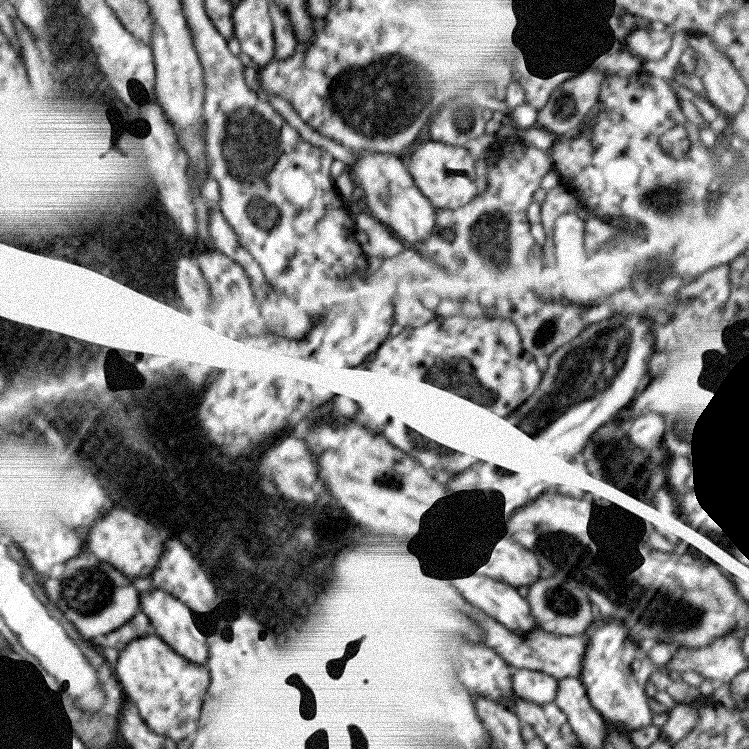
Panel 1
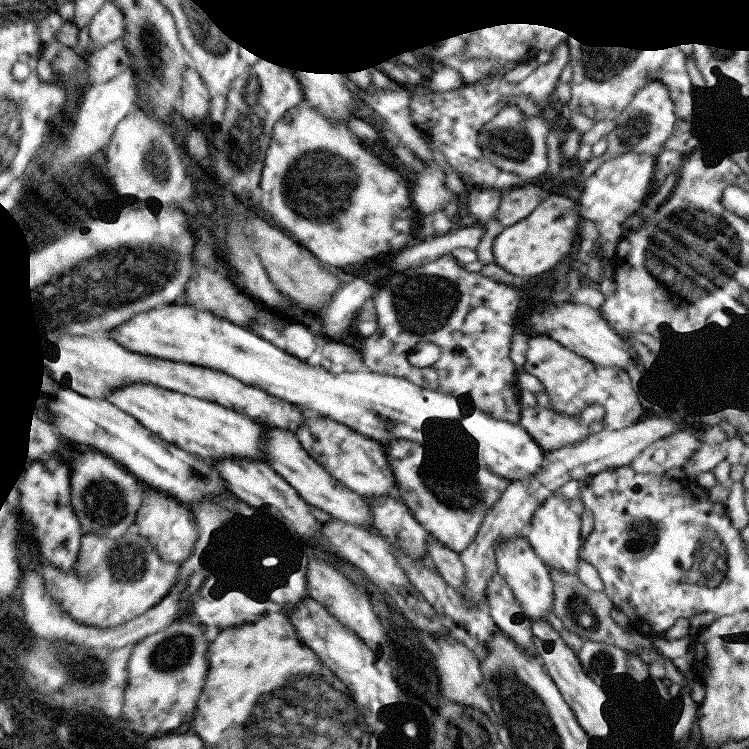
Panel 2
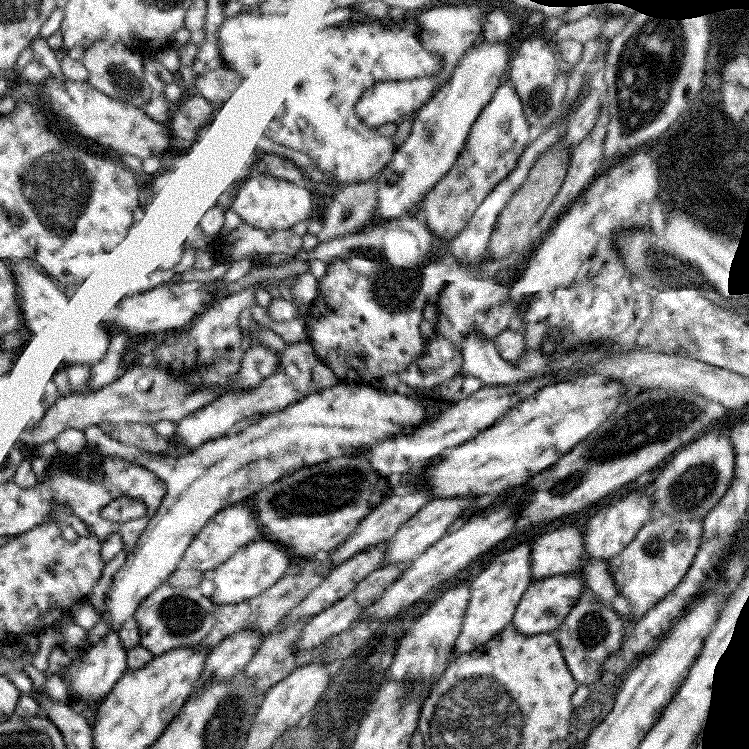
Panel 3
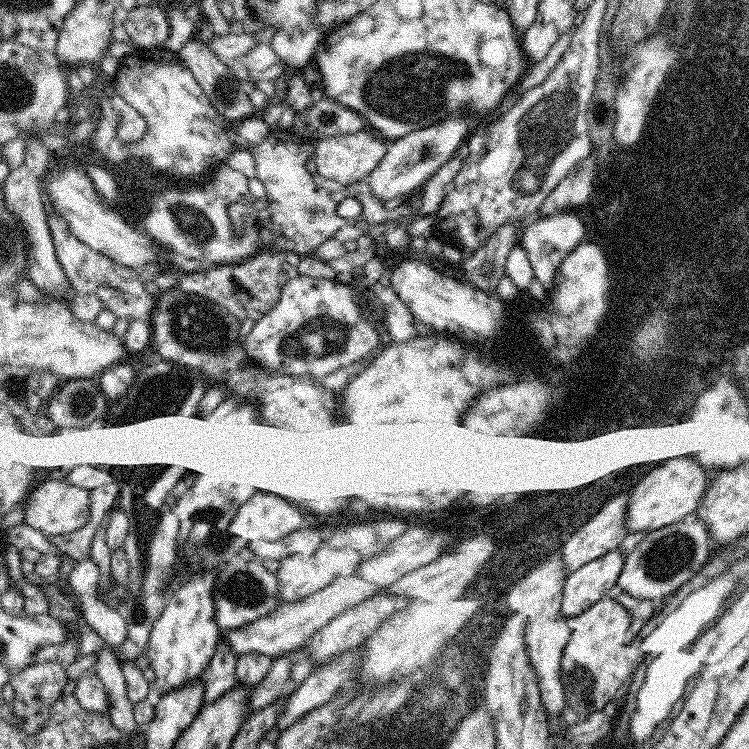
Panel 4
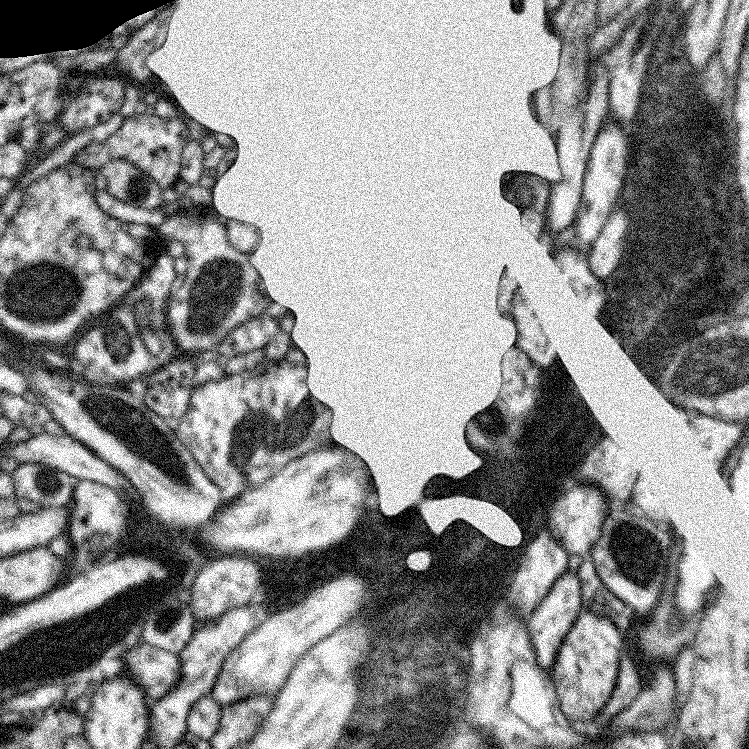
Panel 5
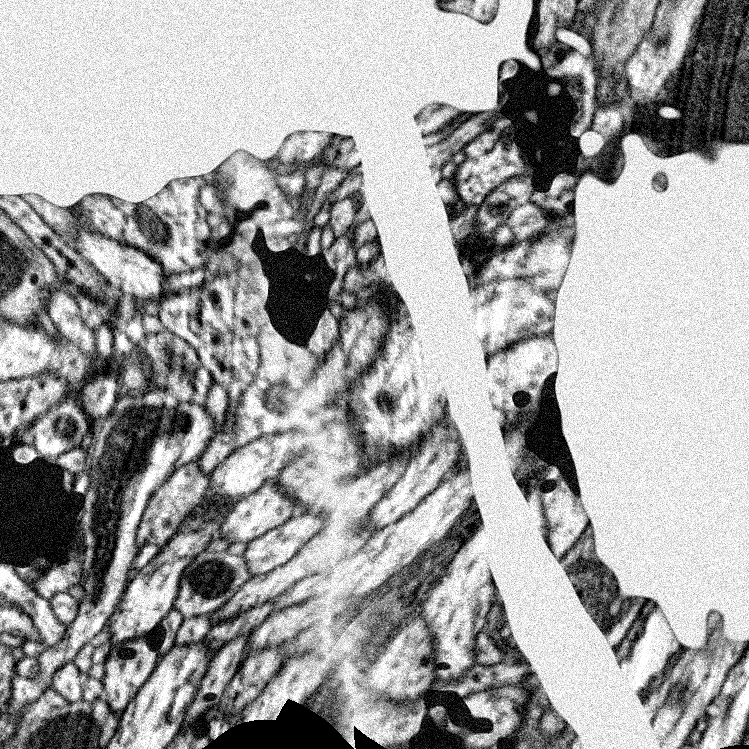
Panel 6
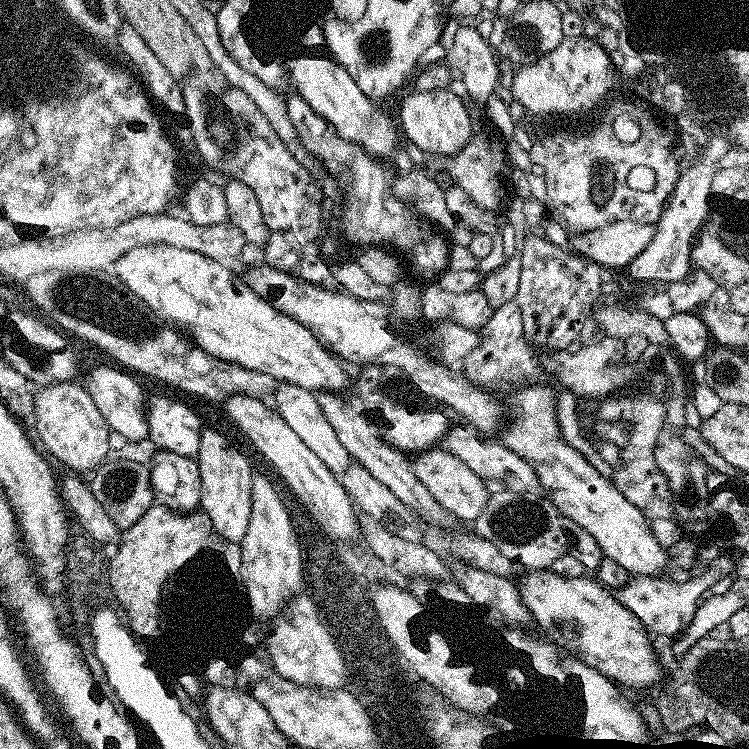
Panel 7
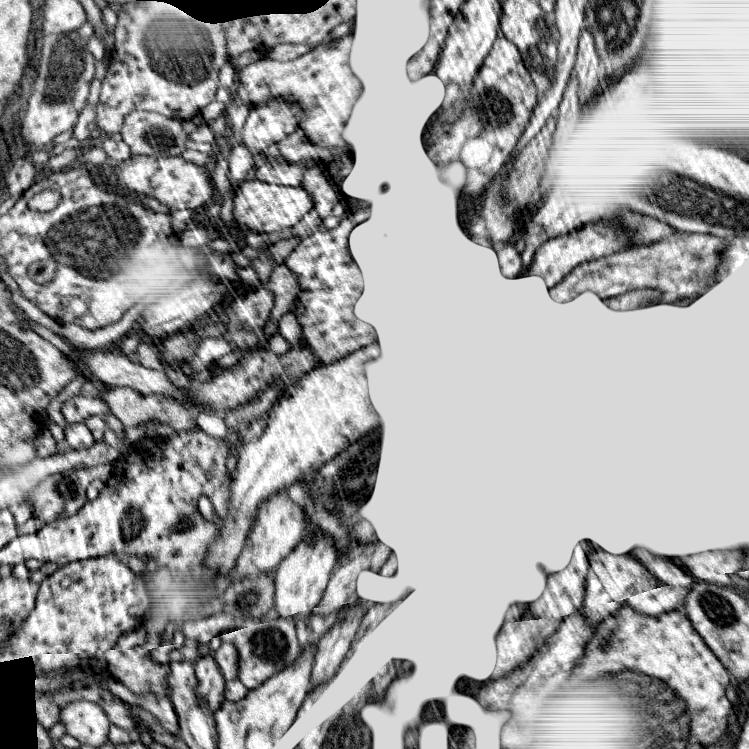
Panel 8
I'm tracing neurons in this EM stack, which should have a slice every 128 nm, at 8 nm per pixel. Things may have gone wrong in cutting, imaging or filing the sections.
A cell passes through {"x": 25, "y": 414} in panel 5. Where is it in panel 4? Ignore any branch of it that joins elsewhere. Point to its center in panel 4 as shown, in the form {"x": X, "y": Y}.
{"x": 93, "y": 274}

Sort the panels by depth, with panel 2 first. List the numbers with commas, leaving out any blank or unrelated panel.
2, 8, 3, 7, 6, 4, 1, 5

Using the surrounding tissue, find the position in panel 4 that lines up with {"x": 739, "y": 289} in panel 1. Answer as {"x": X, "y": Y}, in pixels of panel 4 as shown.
{"x": 47, "y": 262}

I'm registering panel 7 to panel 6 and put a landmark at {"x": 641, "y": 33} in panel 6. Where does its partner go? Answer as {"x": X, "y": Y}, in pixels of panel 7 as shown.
{"x": 123, "y": 7}

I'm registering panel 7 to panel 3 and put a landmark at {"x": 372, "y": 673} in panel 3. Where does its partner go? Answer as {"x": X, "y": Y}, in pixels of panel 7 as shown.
{"x": 312, "y": 561}

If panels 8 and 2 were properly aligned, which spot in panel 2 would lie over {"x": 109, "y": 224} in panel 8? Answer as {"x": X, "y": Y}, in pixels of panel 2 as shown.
{"x": 679, "y": 242}

